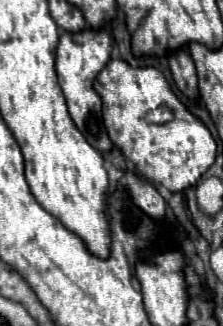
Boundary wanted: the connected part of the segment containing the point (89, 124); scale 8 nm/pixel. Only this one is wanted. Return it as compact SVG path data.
M84 28L82 32L64 32L60 30L58 50L54 52L54 68L58 76L58 84L66 96L68 112L78 126L78 130L86 136L86 140L100 152L108 152L112 148L112 142L106 134L106 128L102 124L102 100L94 90L94 78L100 74L100 70L110 62L112 54L112 36L108 28Z

